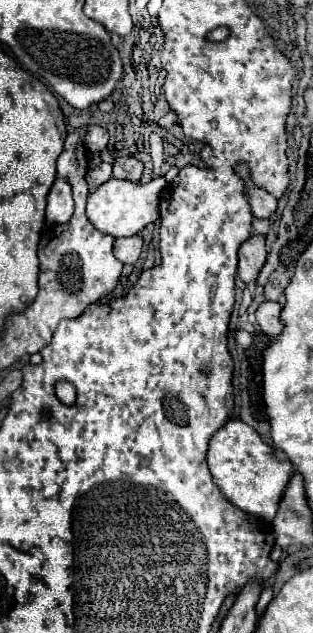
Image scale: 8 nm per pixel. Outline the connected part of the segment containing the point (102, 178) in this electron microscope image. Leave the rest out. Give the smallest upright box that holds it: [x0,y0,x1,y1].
[86,164,112,190]

